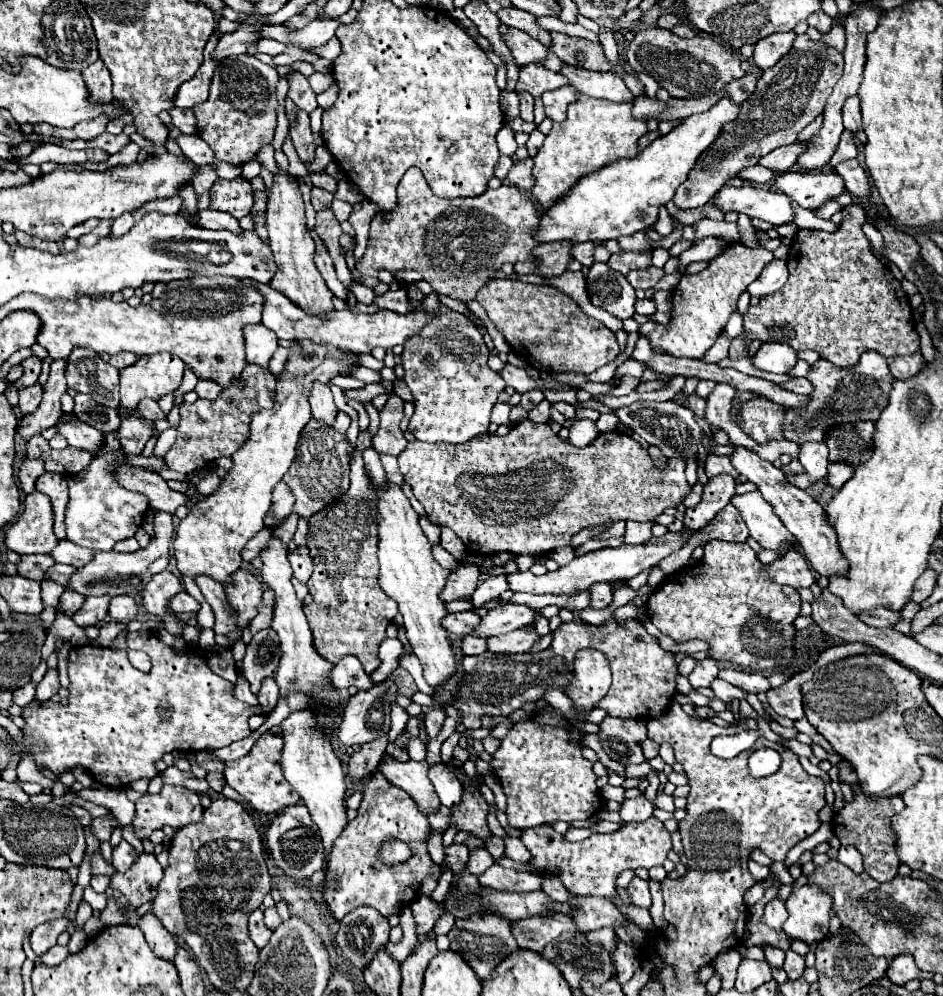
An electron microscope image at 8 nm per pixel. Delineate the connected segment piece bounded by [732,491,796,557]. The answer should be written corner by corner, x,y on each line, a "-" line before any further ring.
758,491
734,495
732,503
738,507
744,523
748,525
750,537
754,537
764,549
772,549
778,557
784,557
788,549
796,547
796,539
784,523
780,523
778,515
772,511
772,505

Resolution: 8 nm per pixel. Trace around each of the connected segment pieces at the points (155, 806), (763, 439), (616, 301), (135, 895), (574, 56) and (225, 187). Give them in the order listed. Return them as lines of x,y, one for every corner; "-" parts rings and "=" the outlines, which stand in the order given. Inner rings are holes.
164,785
158,795
146,793
134,801
134,805
136,817
132,827
138,839
150,839
152,831
162,829
164,825
180,829
190,823
200,823
204,813
200,795
176,785
=
758,397
740,405
742,429
748,437
756,443
764,445
768,441
782,439
782,421
784,421
784,407
772,403
770,399
=
594,263
586,275
588,297
592,305
604,307
618,319
628,319
634,315
636,293
624,275
616,275
606,263
=
142,853
134,861
128,873
112,875
110,887
120,891
132,907
142,907
148,901
154,901
158,895
158,883
162,881
164,869
154,855
=
552,33
550,51
554,51
566,65
582,67
588,71
610,71
612,69
600,43
592,43
592,41
578,39
578,37
568,37
562,33
=
218,179
210,189
210,207
218,211
226,211
232,217
240,219
252,209
252,187
246,179

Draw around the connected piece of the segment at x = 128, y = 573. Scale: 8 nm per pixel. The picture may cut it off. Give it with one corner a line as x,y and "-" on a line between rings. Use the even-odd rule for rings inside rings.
156,511
154,531
156,531
156,537
150,541
150,545
136,553
116,553
116,551
94,553
94,559
86,567
80,567
74,571
74,575
66,583
66,589
72,589
86,597
90,597
90,595
108,595
108,597
132,595
132,597
136,597
148,585
152,575
164,571
168,565
168,547
170,547
172,535
174,535
172,515
164,513
164,511

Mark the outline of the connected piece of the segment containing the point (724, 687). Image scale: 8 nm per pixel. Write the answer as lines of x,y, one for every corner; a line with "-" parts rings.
720,678
714,679
710,687
712,687
712,691
716,693
716,697
718,697
724,705
730,705
734,699
746,699
747,696
745,691
737,687
732,687
730,683
724,683

